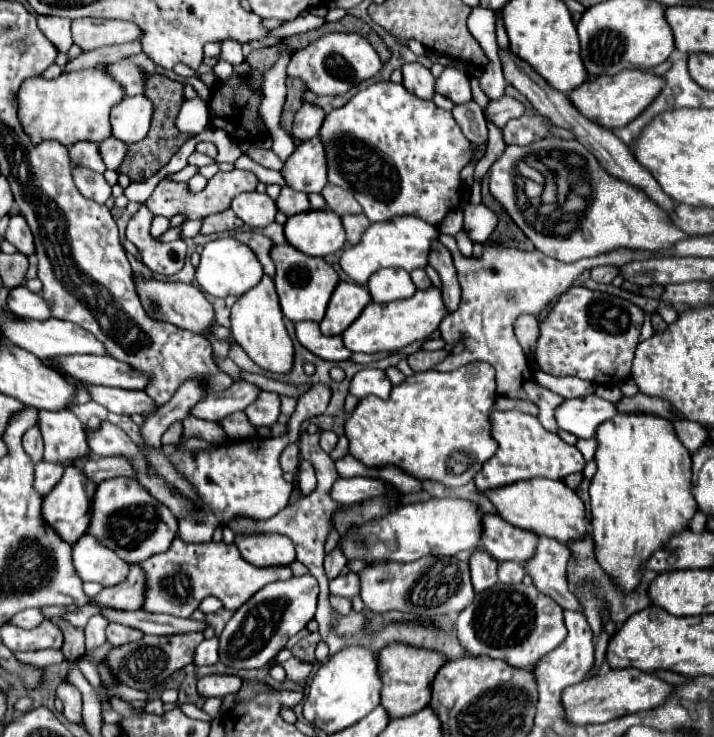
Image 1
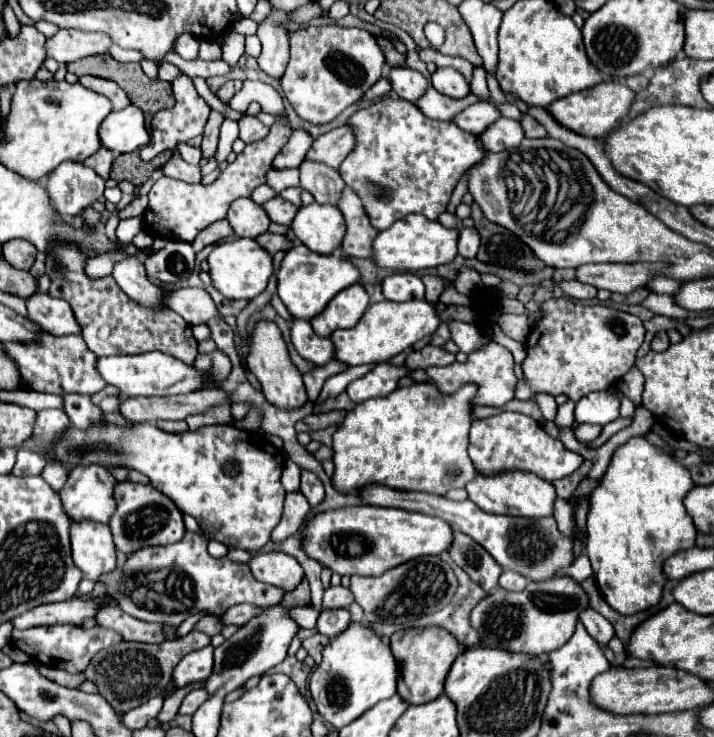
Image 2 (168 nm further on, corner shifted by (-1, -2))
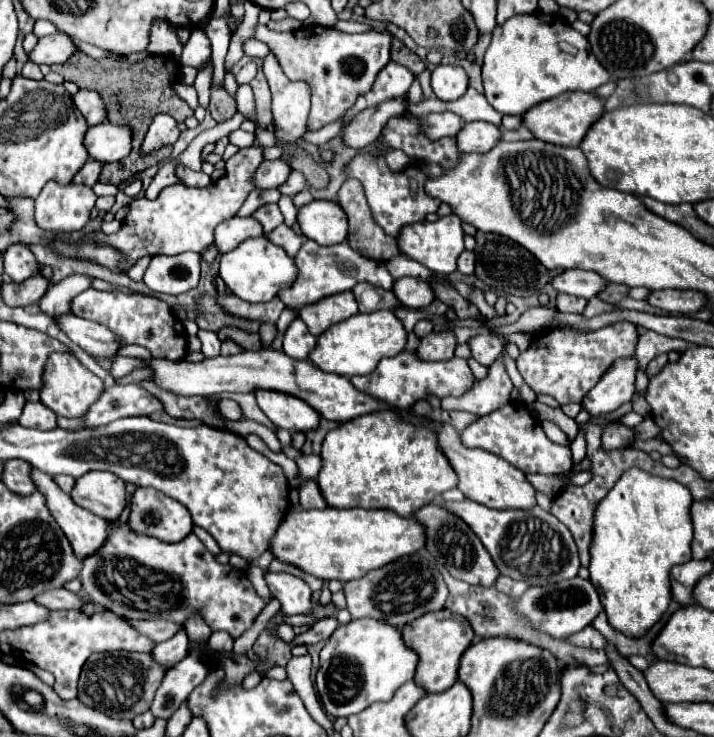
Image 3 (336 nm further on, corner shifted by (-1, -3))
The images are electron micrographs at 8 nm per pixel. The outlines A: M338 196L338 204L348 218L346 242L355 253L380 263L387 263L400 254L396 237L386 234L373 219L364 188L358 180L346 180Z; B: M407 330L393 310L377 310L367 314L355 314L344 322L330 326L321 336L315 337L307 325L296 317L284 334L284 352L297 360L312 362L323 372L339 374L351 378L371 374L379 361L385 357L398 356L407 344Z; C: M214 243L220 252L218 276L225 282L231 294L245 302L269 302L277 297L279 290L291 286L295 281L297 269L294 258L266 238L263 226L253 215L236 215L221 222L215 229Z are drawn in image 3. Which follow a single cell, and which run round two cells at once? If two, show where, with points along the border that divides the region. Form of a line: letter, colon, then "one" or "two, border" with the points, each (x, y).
A: one
B: two, border (318, 337), (308, 354), (310, 360)
C: two, border (264, 235), (245, 239), (234, 248), (220, 254)

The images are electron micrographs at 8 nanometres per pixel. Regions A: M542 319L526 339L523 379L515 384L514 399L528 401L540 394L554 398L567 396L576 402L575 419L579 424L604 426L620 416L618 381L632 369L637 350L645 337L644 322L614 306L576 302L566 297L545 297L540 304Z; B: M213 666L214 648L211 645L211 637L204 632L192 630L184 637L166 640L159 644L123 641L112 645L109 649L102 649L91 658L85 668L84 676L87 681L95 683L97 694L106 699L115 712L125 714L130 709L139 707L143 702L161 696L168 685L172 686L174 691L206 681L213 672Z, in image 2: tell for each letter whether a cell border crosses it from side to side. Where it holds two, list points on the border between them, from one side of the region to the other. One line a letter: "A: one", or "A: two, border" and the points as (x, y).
A: two, border (616, 385), (612, 384), (600, 390), (593, 390), (576, 402)
B: two, border (210, 644), (192, 650), (172, 669), (171, 685)

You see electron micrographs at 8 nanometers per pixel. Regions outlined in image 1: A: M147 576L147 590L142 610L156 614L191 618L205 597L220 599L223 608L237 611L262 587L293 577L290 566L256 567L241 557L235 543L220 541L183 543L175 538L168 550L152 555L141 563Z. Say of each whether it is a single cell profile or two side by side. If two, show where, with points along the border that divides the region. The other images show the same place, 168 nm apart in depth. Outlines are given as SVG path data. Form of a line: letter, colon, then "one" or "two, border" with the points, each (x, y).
A: one

